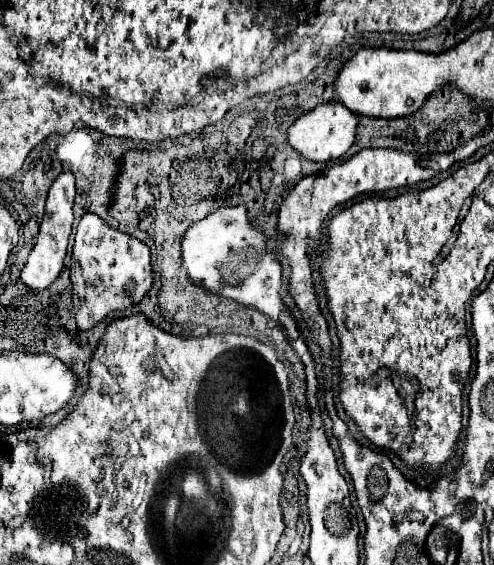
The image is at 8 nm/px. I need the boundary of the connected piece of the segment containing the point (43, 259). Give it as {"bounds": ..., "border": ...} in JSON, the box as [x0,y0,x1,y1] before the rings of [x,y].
{"bounds":[20,171,74,291],"border":[[[70,171],[58,175],[58,179],[52,183],[50,191],[48,191],[48,199],[46,199],[46,213],[44,219],[40,223],[40,233],[36,237],[36,245],[20,273],[20,279],[26,287],[34,289],[34,291],[42,291],[48,289],[56,277],[60,275],[62,267],[64,267],[64,257],[66,257],[66,245],[68,245],[68,237],[70,237],[70,229],[72,229],[72,205],[74,205],[74,175]]]}

